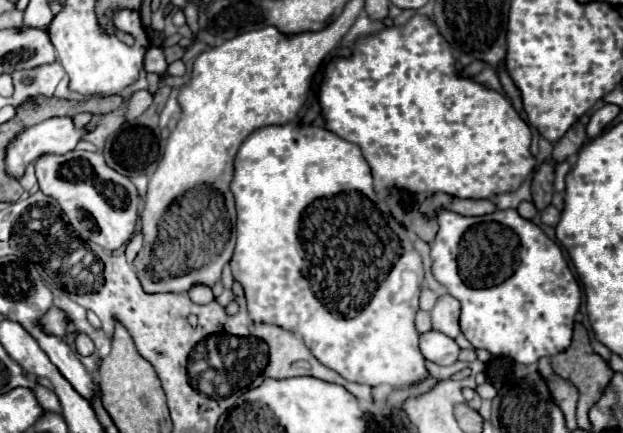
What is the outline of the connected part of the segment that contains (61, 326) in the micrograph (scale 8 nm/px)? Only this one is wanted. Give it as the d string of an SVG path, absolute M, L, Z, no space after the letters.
M52 306L46 312L46 316L42 318L42 324L44 324L46 332L50 332L54 336L60 336L60 338L66 336L66 332L70 330L70 318L68 318L68 314L64 310L56 308L56 306Z

